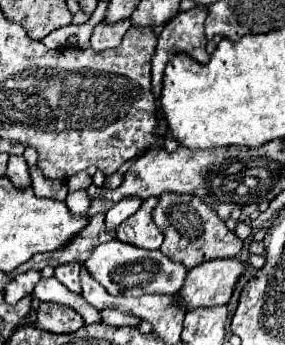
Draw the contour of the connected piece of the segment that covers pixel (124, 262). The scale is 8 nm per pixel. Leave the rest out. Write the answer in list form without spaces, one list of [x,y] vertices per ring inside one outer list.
[[[110,240],[100,244],[92,256],[84,262],[88,272],[114,296],[144,296],[144,294],[176,294],[186,278],[186,268],[170,258],[164,258],[160,250],[144,250],[136,246],[128,246],[120,240]]]

